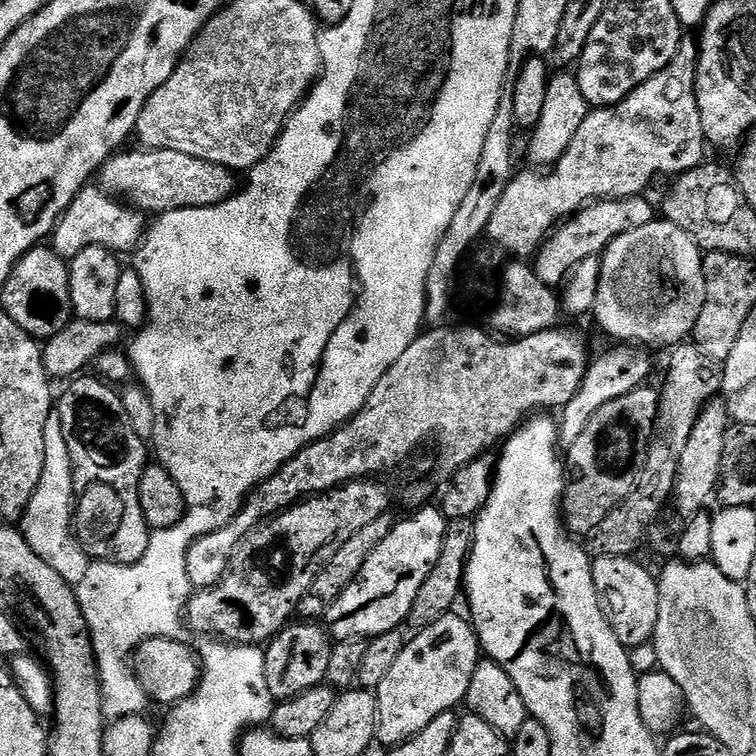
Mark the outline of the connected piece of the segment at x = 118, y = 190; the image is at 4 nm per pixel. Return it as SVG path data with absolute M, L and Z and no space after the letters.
M144 148L140 152L128 151L115 153L100 167L98 184L105 192L123 198L145 213L221 204L238 191L237 173L226 164L206 162L206 158L194 158L194 154L182 154L182 150Z

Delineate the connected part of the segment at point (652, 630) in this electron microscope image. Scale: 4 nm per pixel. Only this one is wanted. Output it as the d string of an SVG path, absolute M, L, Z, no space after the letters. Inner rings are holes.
M596 556L592 561L592 573L596 589L608 614L608 621L618 634L618 642L629 650L649 643L655 637L658 626L660 582L648 568L630 556Z

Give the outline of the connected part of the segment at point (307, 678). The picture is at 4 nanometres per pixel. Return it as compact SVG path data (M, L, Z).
M312 622L296 623L284 628L266 648L266 672L270 690L280 702L293 700L303 692L323 685L330 670L334 640L329 631Z

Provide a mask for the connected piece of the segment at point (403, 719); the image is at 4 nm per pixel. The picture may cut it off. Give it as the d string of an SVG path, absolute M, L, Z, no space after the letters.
M456 615L443 616L427 628L419 629L398 656L398 662L390 668L390 674L375 688L380 706L378 740L381 745L395 746L413 740L438 714L453 711L455 704L463 705L467 701L482 649L473 621Z

